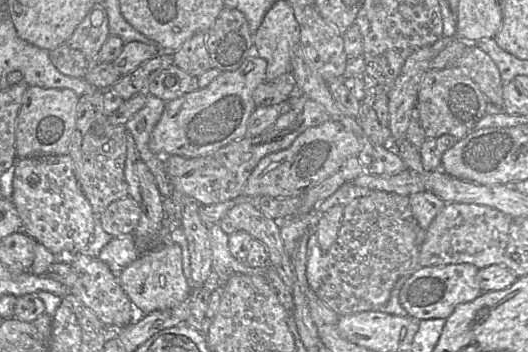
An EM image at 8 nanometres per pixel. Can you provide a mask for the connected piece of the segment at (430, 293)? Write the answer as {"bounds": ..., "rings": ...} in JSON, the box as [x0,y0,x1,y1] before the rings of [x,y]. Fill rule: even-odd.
{"bounds":[399,264,483,320],"rings":[[[469,264],[418,267],[400,288],[399,301],[408,315],[418,320],[446,319],[455,308],[483,293],[477,281],[479,268]]]}

